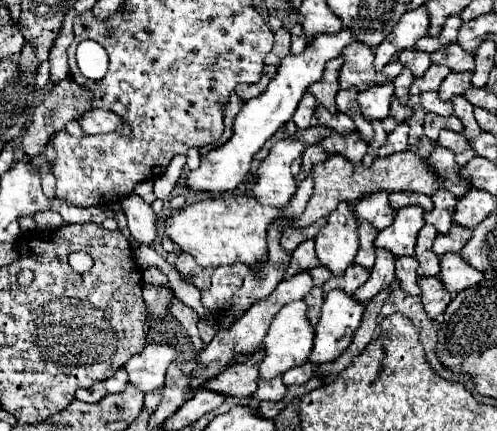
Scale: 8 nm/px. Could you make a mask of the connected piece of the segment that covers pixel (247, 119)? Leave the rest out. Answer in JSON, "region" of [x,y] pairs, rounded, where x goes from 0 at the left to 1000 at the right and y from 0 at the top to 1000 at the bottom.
{"region":[[[688,70],[680,79],[644,79],[636,84],[624,107],[616,107],[616,116],[600,130],[579,125],[567,148],[559,153],[555,176],[543,186],[535,213],[527,213],[519,227],[507,227],[499,237],[491,237],[483,265],[471,278],[471,311],[467,320],[451,334],[439,339],[431,348],[423,348],[414,362],[406,362],[406,376],[394,394],[378,399],[374,427],[382,441],[390,445],[467,445],[499,404],[503,381],[507,381],[507,362],[531,339],[531,329],[563,297],[571,292],[579,278],[588,278],[588,265],[604,237],[604,227],[612,223],[616,204],[632,190],[640,190],[640,181],[648,176],[652,148],[668,135],[680,135],[688,111],[708,102],[712,84],[704,70]]]}

